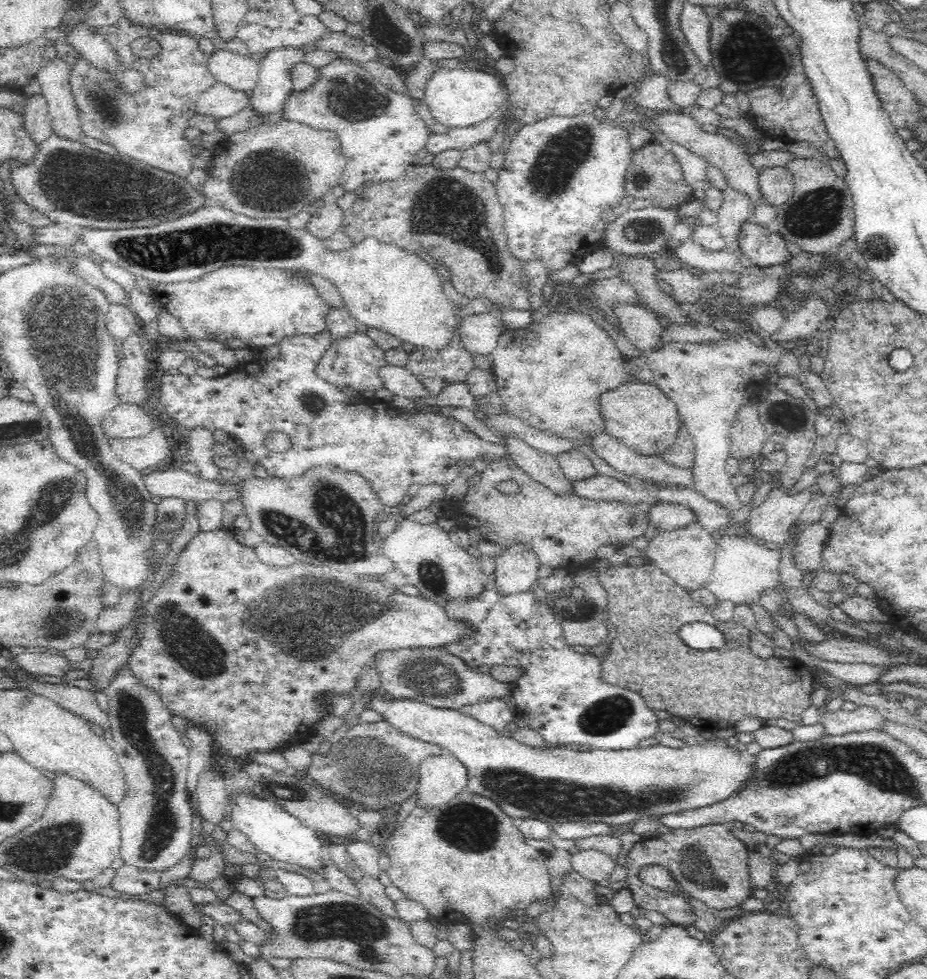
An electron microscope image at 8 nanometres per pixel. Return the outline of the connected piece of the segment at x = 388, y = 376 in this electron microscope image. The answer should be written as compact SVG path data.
M386 365L378 370L384 386L392 394L403 396L404 398L430 398L432 391L424 386L418 379L406 368L392 365Z

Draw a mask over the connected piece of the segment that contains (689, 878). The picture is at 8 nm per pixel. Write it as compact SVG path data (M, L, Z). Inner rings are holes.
M711 824L696 828L677 828L662 834L660 837L643 838L636 842L627 854L627 888L631 890L635 904L638 908L656 910L662 913L672 924L691 926L696 921L696 928L705 932L716 932L718 922L712 926L696 920L696 916L682 916L676 914L678 906L690 912L690 900L698 914L710 916L710 908L722 910L742 905L750 898L751 884L748 876L747 860L749 851L736 836L732 834L727 824ZM644 880L644 882L642 882ZM675 884L680 886L680 892L686 898L664 898L666 894L658 894L656 888L664 891L675 891ZM710 884L710 886L708 886ZM704 902L704 904L700 904Z

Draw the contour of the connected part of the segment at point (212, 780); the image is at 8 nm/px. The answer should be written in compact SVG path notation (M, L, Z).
M204 770L197 780L197 800L201 818L218 826L229 813L228 794L222 773L214 774Z

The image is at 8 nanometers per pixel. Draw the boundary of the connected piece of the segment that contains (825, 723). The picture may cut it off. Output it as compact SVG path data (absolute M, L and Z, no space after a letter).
M859 706L854 711L839 709L836 712L827 711L819 720L822 732L831 736L840 736L854 732L871 731L879 729L883 719L872 707Z

